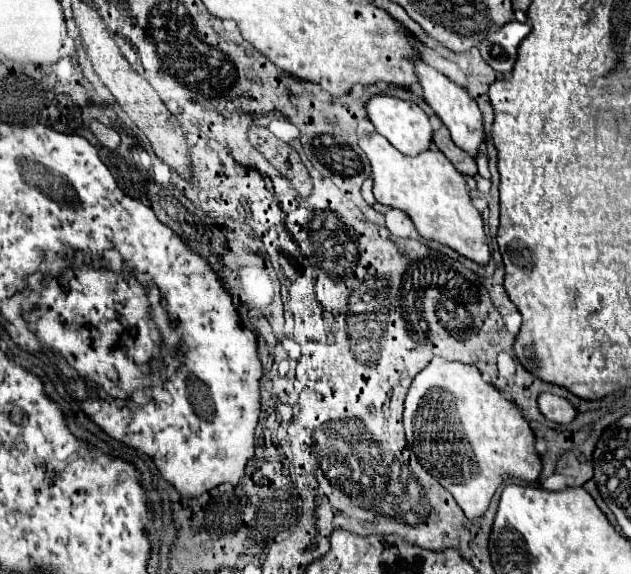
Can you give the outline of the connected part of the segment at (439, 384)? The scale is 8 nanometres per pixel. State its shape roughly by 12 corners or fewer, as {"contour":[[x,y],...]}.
{"contour":[[434,357],[404,401],[420,465],[468,519],[540,455],[516,405]]}

